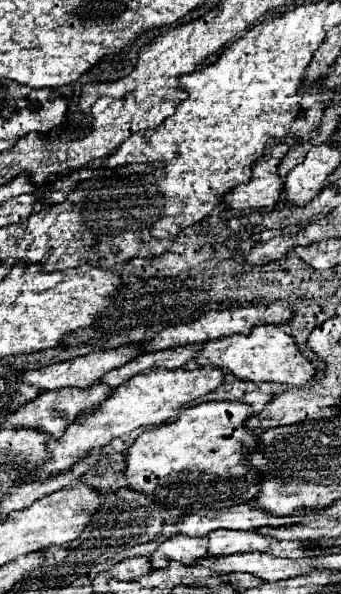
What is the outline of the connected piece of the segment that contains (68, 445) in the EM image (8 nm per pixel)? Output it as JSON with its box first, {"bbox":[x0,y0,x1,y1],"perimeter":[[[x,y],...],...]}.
{"bbox":[17,365,225,485],"perimeter":[[[215,365],[195,367],[195,369],[181,369],[181,367],[179,369],[151,369],[149,373],[135,375],[131,381],[119,385],[115,393],[109,399],[105,399],[105,403],[99,409],[95,409],[95,413],[71,423],[63,439],[55,441],[53,437],[49,437],[49,451],[53,453],[53,457],[45,461],[45,465],[39,467],[35,475],[23,477],[17,485],[29,483],[35,479],[45,479],[53,473],[67,471],[71,469],[71,465],[83,459],[91,449],[105,447],[115,437],[131,433],[137,427],[155,427],[155,425],[173,421],[185,405],[189,405],[191,401],[195,401],[197,397],[209,391],[215,391],[223,383],[223,379],[225,379],[225,373],[221,369],[215,369]]]}

